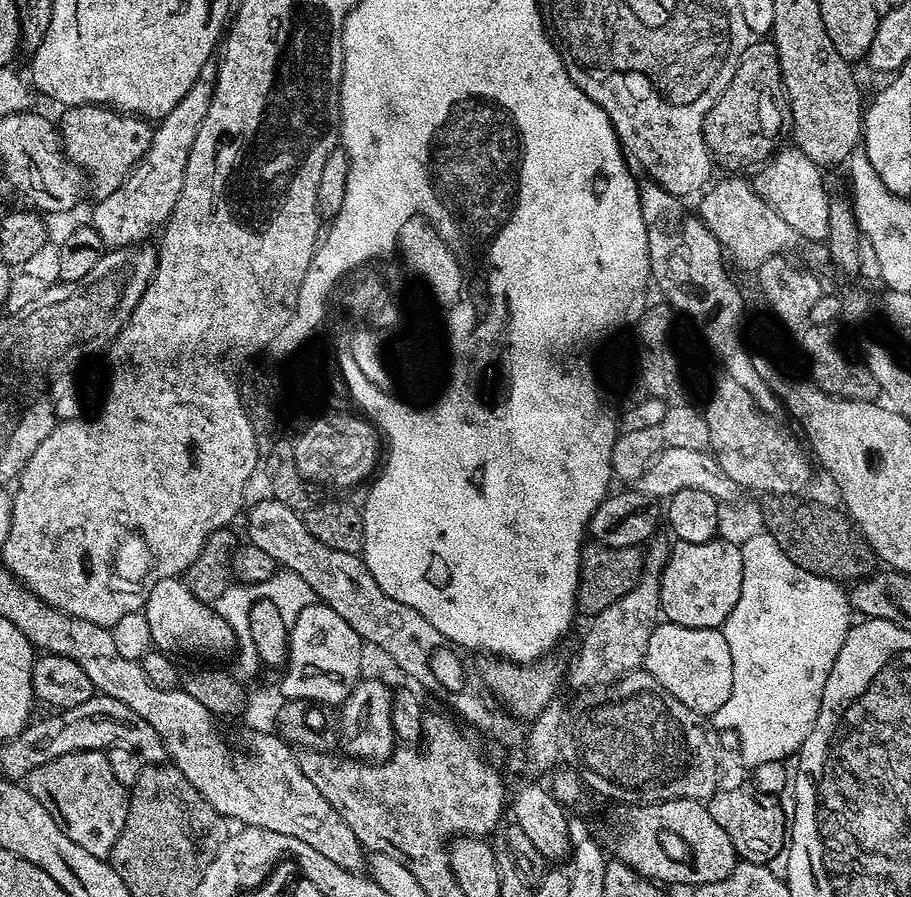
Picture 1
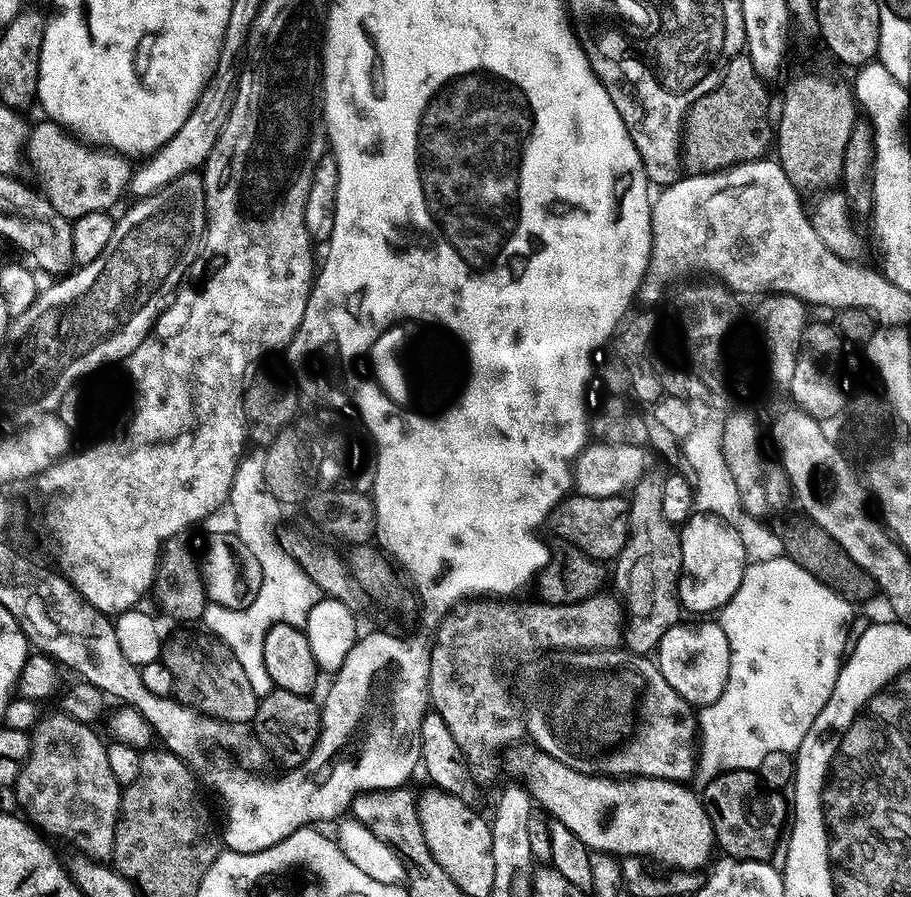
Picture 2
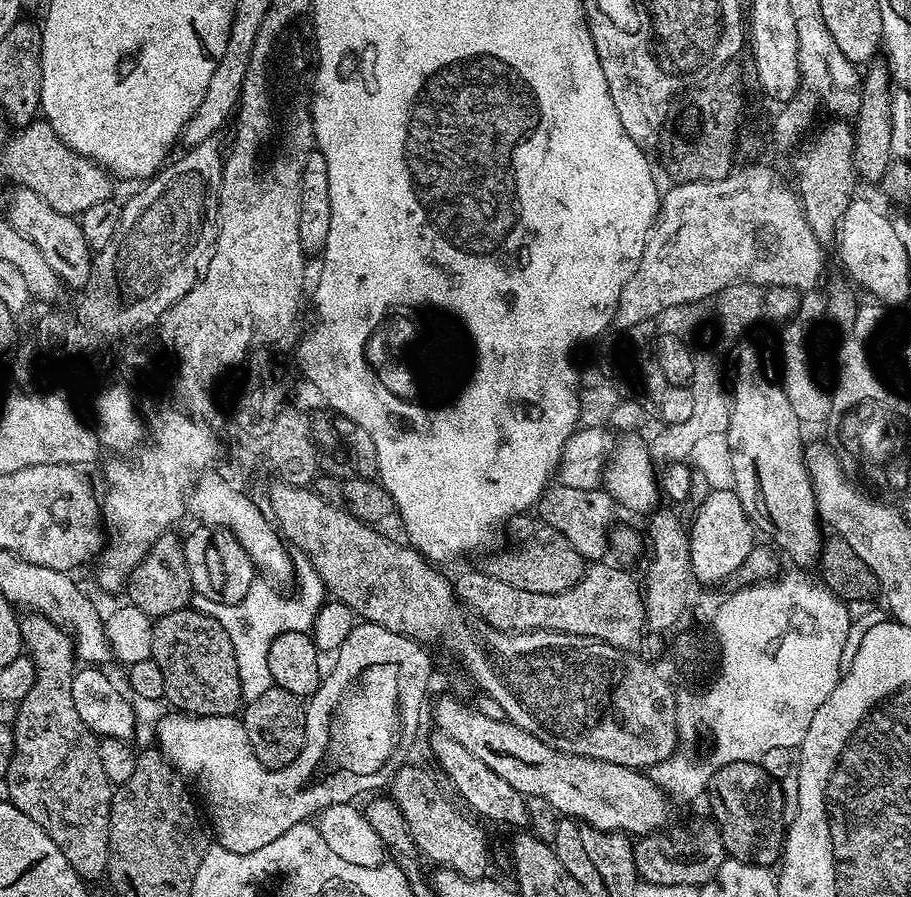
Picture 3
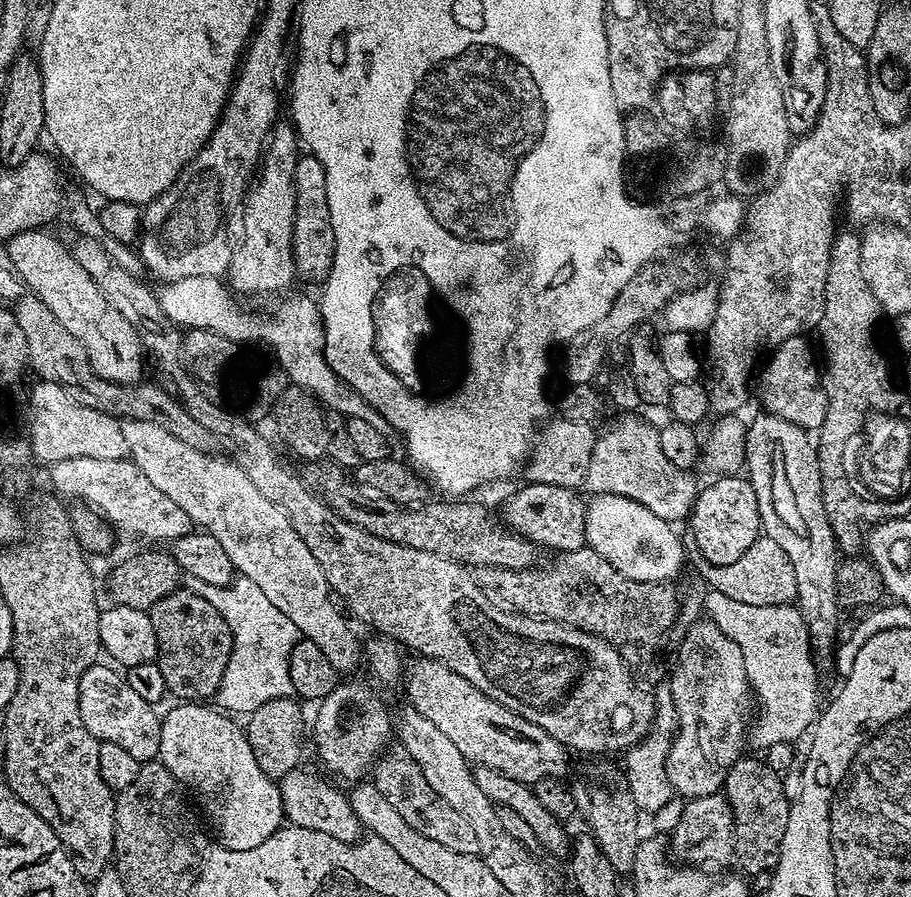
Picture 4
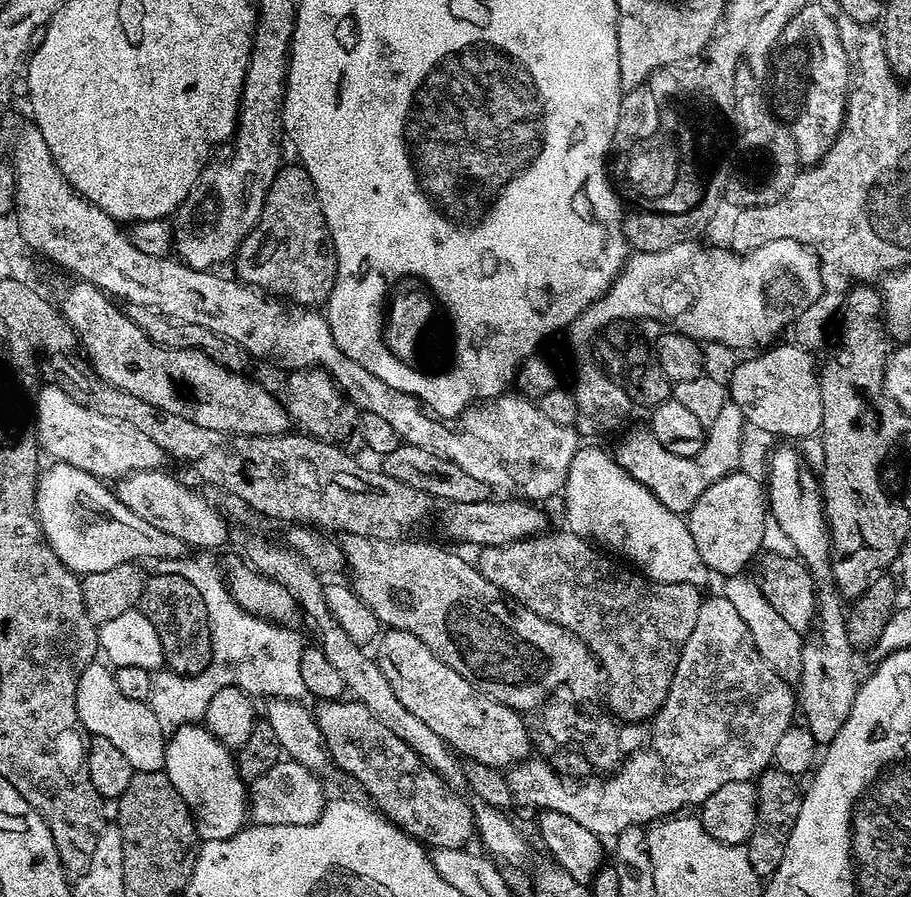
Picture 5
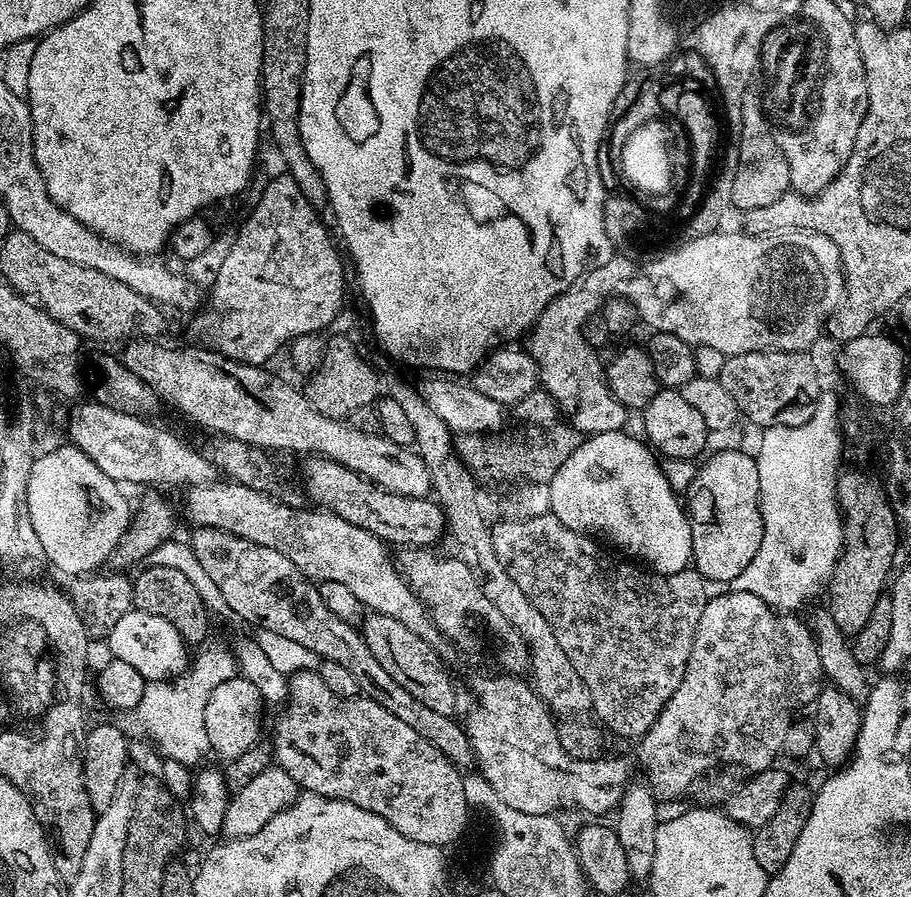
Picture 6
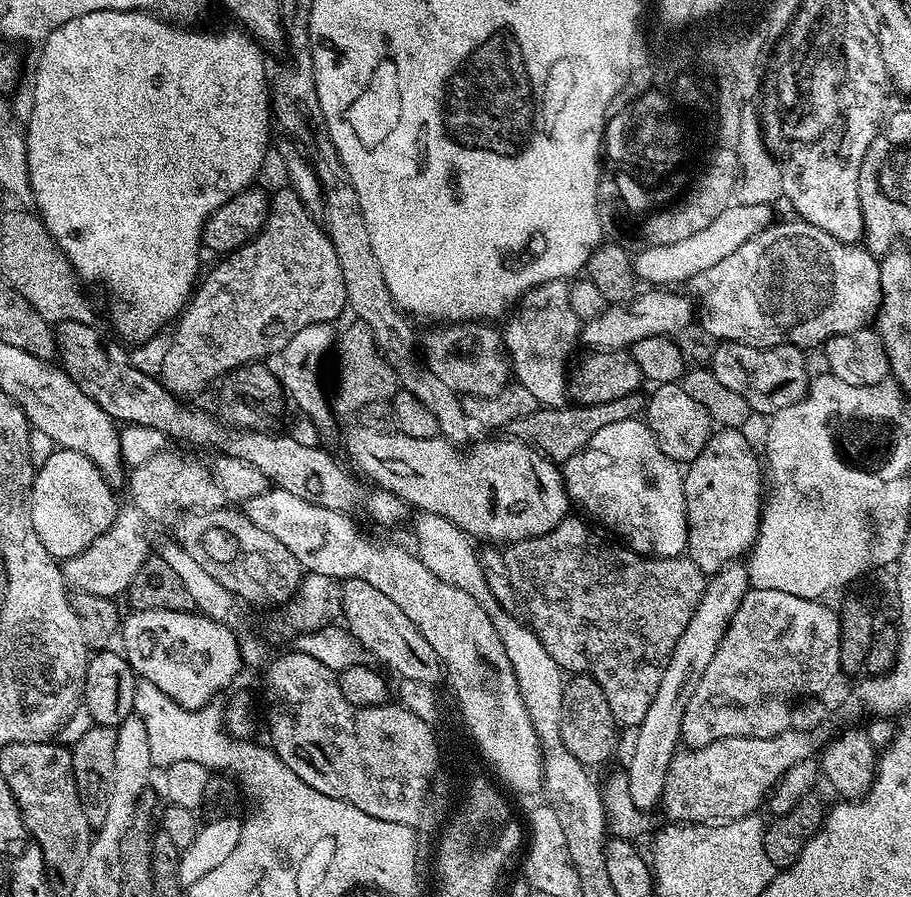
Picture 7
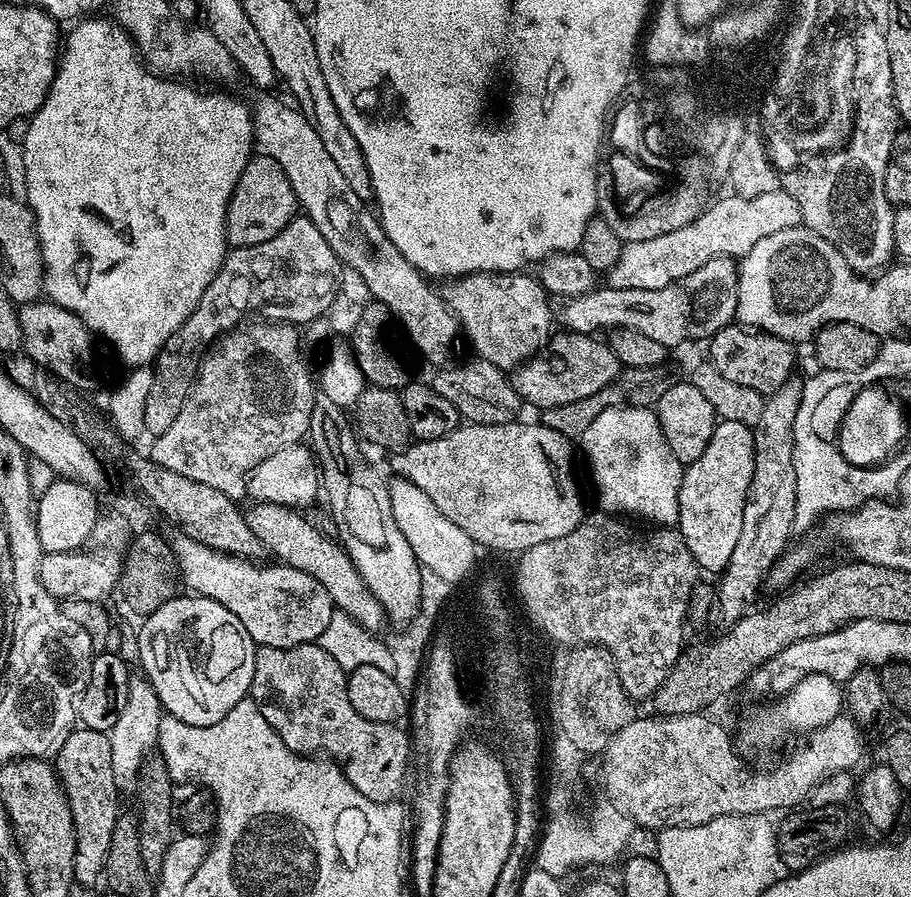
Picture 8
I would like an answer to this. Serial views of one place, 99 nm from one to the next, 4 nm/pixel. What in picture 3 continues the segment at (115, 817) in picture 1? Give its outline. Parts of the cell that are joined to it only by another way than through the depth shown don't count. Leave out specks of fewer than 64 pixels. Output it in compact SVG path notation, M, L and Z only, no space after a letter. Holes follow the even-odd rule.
M24 614L19 622L22 648L32 657L36 681L30 694L14 708L14 754L6 777L7 799L54 838L75 872L85 878L107 873L114 785L106 778L98 759L98 736L87 728L74 708L71 682L78 664L72 637L44 616Z

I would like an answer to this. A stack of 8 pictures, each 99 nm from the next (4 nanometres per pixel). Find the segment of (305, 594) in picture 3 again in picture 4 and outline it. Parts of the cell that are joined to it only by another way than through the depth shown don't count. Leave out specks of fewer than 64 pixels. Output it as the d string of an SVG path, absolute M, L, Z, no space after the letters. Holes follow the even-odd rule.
M237 575L228 584L225 593L227 601L222 604L222 612L228 629L233 633L232 647L228 647L226 674L222 674L215 703L228 714L250 714L258 710L262 702L289 699L293 695L290 652L300 639L296 625L277 610L249 578Z

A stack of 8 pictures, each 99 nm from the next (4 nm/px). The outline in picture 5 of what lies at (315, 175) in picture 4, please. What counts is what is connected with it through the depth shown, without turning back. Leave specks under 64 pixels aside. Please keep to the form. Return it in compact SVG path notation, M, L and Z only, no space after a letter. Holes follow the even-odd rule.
M285 163L274 178L262 206L260 221L250 230L250 234L240 244L240 250L234 257L235 275L243 283L277 298L283 298L296 306L315 309L328 303L328 295L336 281L336 251L332 245L332 236L318 202L318 194L310 174L299 163Z

